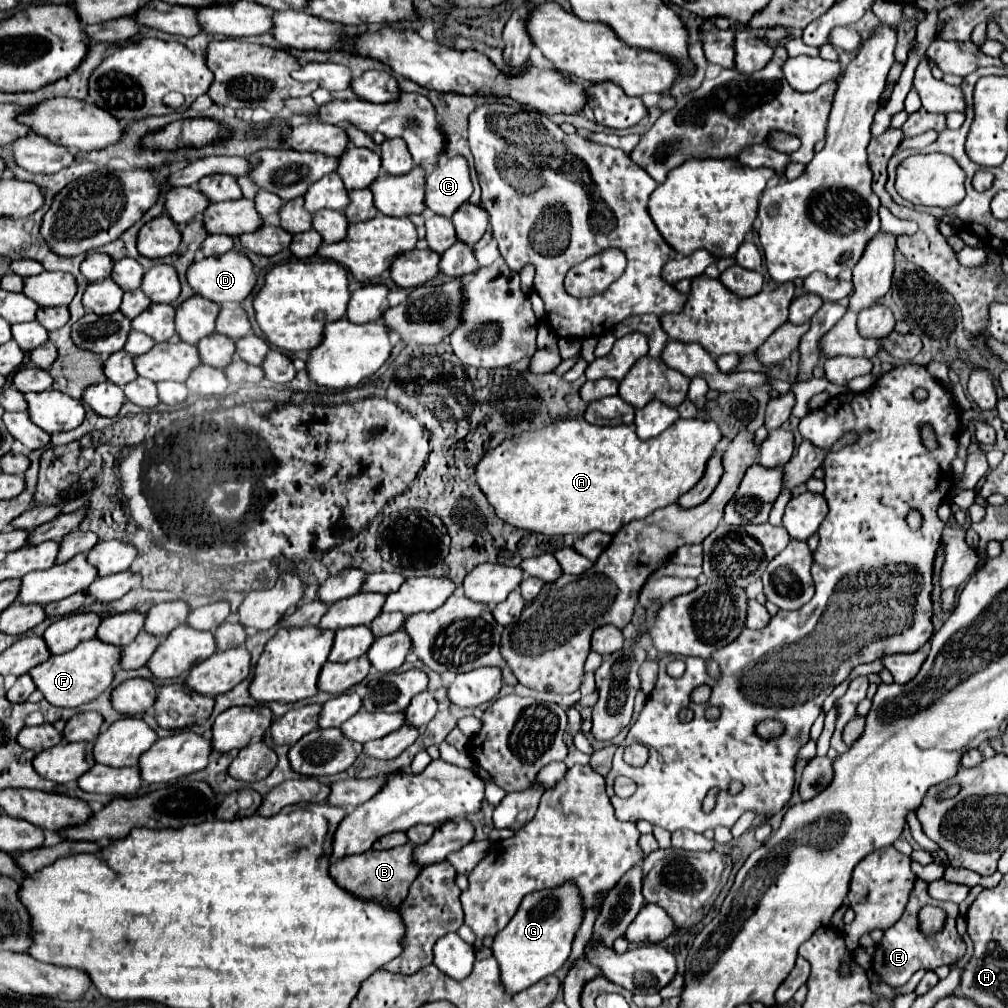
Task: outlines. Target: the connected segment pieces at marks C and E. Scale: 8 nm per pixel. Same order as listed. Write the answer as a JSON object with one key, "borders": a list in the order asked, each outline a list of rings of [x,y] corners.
{"borders":[[[[460,155],[440,163],[426,179],[426,205],[436,215],[452,217],[452,213],[472,195],[468,161]]],[[[912,890],[910,900],[904,911],[904,915],[900,917],[900,921],[896,921],[890,929],[884,931],[882,941],[876,947],[876,955],[872,959],[872,967],[874,971],[880,975],[880,979],[892,987],[902,987],[904,983],[908,983],[908,979],[920,971],[920,969],[936,969],[940,965],[954,965],[962,959],[962,955],[966,953],[966,945],[962,941],[962,937],[956,933],[956,917],[958,917],[958,905],[956,903],[940,903],[940,907],[948,913],[946,919],[946,929],[942,933],[938,933],[936,937],[926,937],[918,929],[917,915],[922,907],[911,907],[913,899],[917,894]]]]}

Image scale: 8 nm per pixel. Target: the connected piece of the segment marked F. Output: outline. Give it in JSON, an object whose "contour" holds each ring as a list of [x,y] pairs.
{"contour":[[[88,639],[68,653],[52,655],[48,661],[36,665],[30,671],[30,675],[50,705],[80,707],[94,701],[100,693],[104,693],[112,685],[114,667],[120,665],[120,653],[122,653],[122,647],[118,645],[110,645],[100,639]]]}

